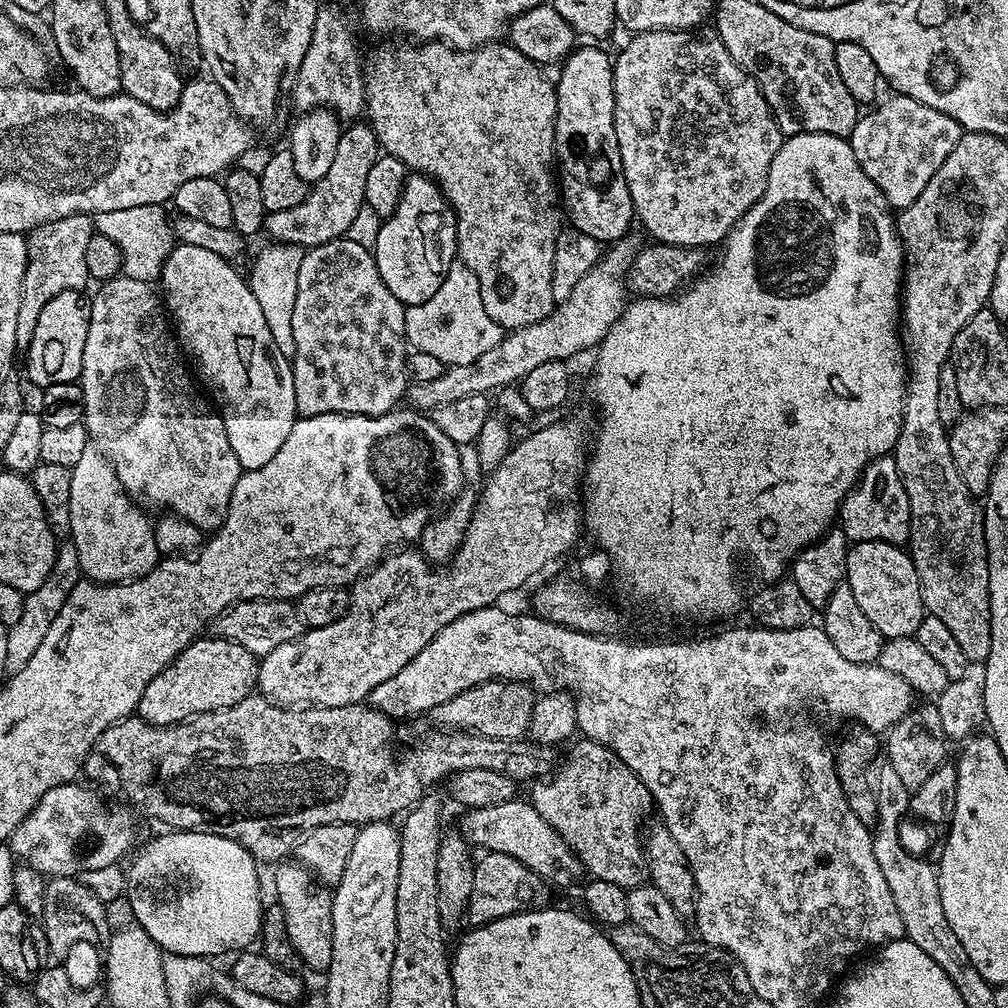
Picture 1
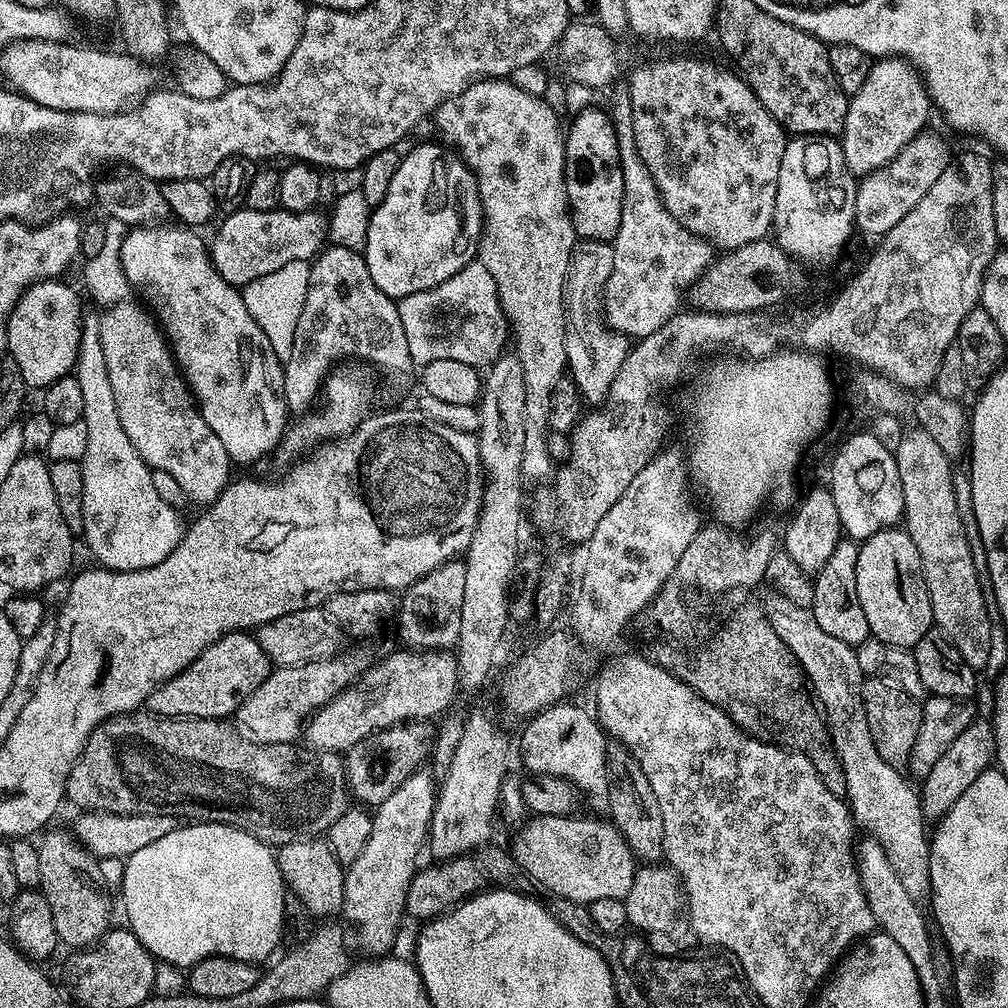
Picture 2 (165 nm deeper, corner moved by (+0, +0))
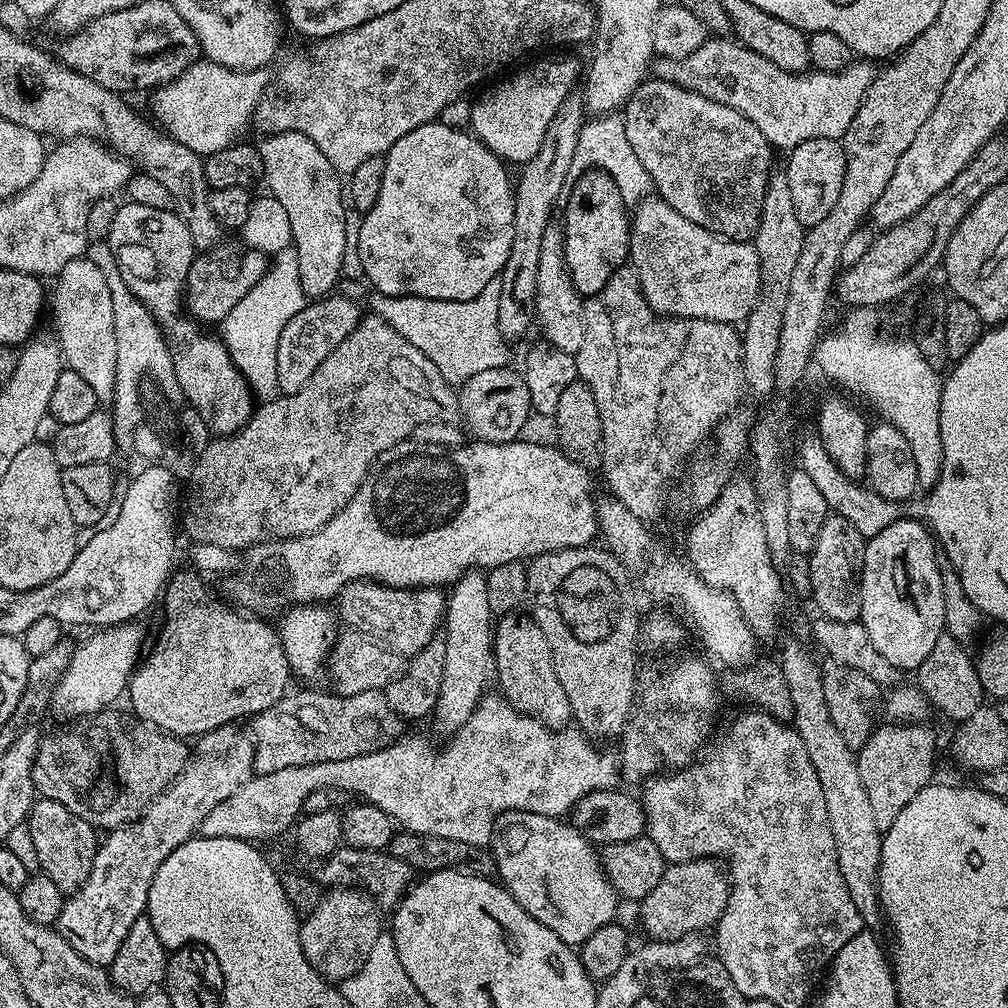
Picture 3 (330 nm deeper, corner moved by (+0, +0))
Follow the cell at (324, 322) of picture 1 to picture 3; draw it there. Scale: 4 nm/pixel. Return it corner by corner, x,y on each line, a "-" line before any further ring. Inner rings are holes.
331,294
305,303
304,309
286,322
282,338
278,338
278,386
281,393
285,396
298,394
306,378
322,366
326,354
330,354
330,350
334,350
334,346
338,346
361,319
362,311
348,296

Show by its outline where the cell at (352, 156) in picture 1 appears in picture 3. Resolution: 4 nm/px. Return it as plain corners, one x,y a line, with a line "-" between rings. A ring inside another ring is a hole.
221,242
207,254
195,257
190,266
190,274
184,283
183,303
191,319
204,326
219,325
238,306
248,291
268,272
269,257
263,252
244,250
240,256
241,245

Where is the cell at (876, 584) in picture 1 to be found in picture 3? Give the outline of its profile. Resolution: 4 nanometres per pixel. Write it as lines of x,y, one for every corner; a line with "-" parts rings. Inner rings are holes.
905,518
886,526
882,534
878,534
864,545
864,565
858,581
860,597
860,623
866,626
866,634
870,634
870,642
890,662
901,670
915,670
926,662
930,650
934,650
934,642
945,635
944,626
944,572
936,561
937,541
933,533
919,519

